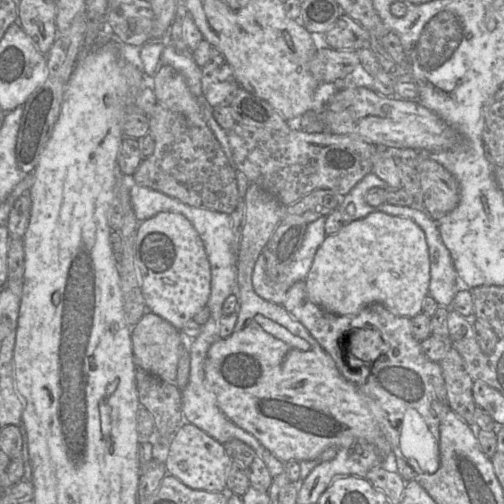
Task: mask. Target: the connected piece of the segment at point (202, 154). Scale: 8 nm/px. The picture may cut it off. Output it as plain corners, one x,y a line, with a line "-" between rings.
156,104
148,115
149,134
155,142
154,152
142,160
133,181
141,186
164,193
193,207
231,214
239,202
236,173
209,127
196,126
184,115

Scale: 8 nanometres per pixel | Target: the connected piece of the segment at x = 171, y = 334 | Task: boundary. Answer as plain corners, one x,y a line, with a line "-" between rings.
147,311
132,327
132,351
136,366
170,383
176,383
179,359
183,354
182,333
162,317

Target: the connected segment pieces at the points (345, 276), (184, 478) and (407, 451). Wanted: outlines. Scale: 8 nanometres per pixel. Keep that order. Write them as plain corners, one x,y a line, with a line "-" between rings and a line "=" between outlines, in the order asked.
376,211
345,223
335,234
326,235
305,280
308,299
323,310
339,315
356,315
364,308
381,304
397,316
412,319
422,312
430,283
430,259
425,233
411,219
=
183,423
167,445
165,467
167,474
178,478
186,486
208,492
226,492
227,475
232,459
224,444
192,423
=
415,410
405,412
400,435
403,455
414,459
422,471
435,473
440,465
439,445
423,417

